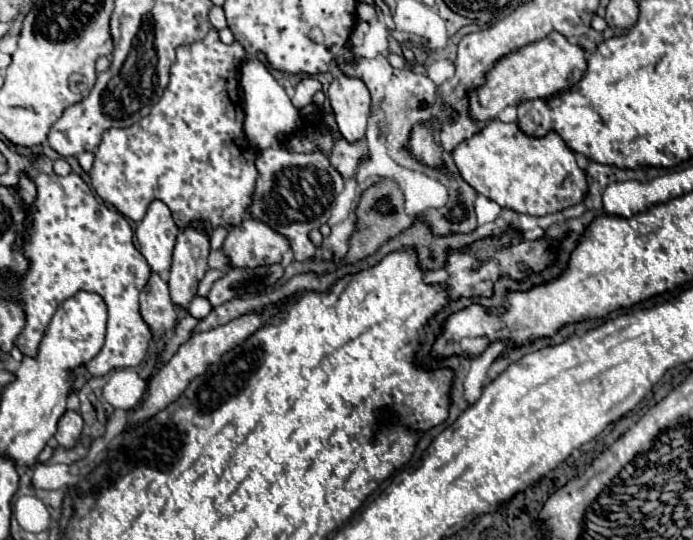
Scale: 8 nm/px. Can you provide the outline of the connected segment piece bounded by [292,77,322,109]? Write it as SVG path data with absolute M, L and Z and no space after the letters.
M306 77L306 79L302 79L298 85L296 85L296 93L294 93L294 97L292 97L292 101L294 101L294 107L304 107L304 105L308 105L310 101L312 101L312 97L314 97L314 93L316 91L320 91L322 89L322 83L318 81L318 79L312 79L312 77Z

